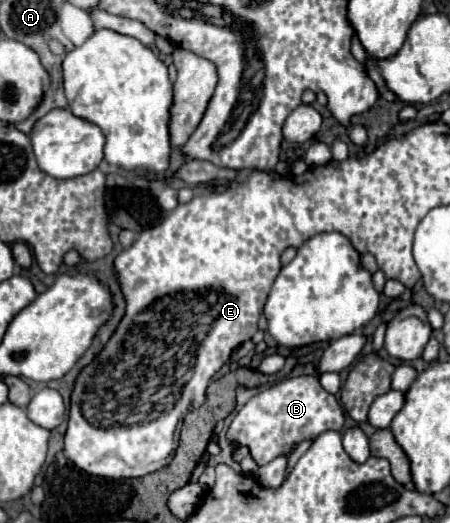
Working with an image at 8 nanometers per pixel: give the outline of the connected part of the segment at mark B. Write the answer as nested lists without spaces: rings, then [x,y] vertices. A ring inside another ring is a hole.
[[[295,376],[281,380],[253,396],[233,418],[227,430],[227,440],[229,444],[249,448],[249,454],[257,464],[269,464],[279,456],[291,456],[303,440],[313,440],[327,430],[341,432],[343,424],[343,408],[339,408],[333,394],[323,390],[319,378]]]

